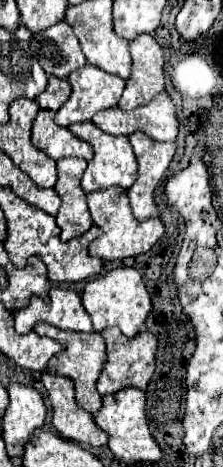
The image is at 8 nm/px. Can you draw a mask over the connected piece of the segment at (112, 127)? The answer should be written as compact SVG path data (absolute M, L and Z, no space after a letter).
M159 92L147 106L139 106L129 112L121 108L101 110L93 116L93 124L107 134L129 136L141 130L159 142L175 140L179 132L175 108L167 92Z

